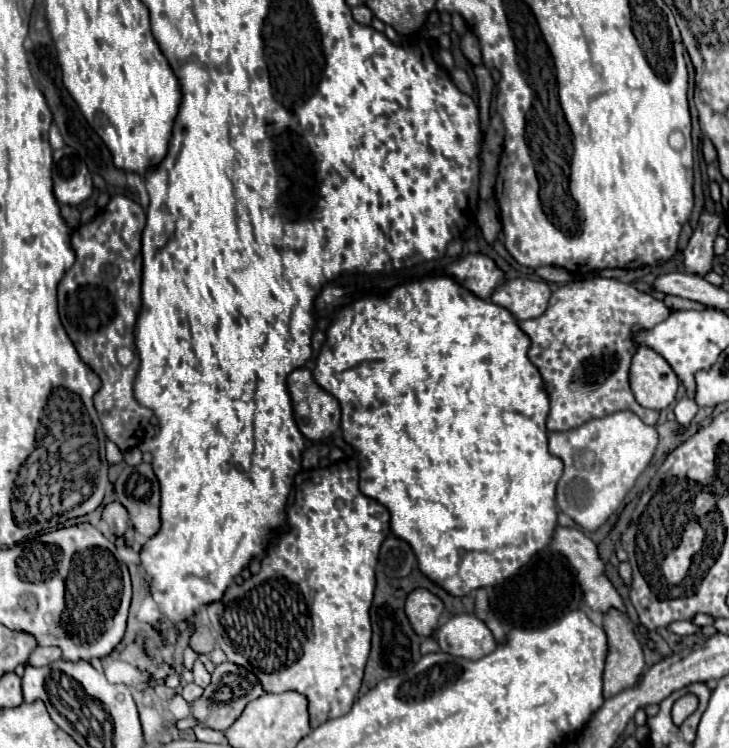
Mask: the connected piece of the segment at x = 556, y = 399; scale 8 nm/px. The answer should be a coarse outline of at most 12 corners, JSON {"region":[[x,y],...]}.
{"region":[[619,280],[553,292],[519,322],[547,430],[631,410],[639,344],[669,312]]}

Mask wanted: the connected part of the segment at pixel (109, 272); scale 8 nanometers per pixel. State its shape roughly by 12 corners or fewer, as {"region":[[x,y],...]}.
{"region":[[113,194],[73,230],[59,314],[101,378],[121,452],[153,412],[133,396],[145,210]]}

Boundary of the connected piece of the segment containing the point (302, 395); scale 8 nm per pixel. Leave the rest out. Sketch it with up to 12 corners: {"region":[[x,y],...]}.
{"region":[[309,368],[289,374],[287,386],[299,430],[329,438],[341,422],[339,402]]}

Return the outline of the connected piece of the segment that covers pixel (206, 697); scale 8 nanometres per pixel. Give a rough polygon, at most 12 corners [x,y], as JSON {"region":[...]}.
{"region":[[215,666],[191,704],[201,726],[225,732],[265,694],[253,672]]}

